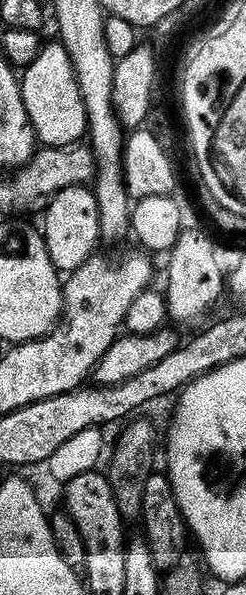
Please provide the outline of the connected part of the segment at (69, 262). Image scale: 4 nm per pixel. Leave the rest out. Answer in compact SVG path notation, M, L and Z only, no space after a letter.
M72 185L56 192L45 200L46 212L42 215L40 230L42 240L52 257L52 265L59 272L69 273L84 265L90 255L95 254L94 247L100 242L100 211L96 205L93 190L86 185Z

